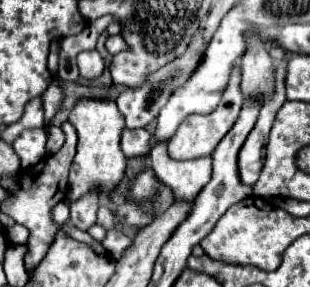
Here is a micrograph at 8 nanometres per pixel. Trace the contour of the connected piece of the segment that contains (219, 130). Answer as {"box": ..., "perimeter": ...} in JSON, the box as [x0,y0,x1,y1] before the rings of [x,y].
{"box":[169,68,243,160],"perimeter":[[[235,68],[231,72],[231,80],[229,86],[221,98],[221,104],[217,106],[217,110],[213,110],[207,116],[199,116],[193,114],[189,116],[179,128],[177,132],[171,136],[169,140],[169,158],[173,160],[189,160],[189,158],[201,158],[201,156],[211,156],[211,152],[217,148],[217,144],[221,142],[221,138],[233,128],[239,112],[241,112],[241,104],[243,104],[243,96],[239,90],[239,82],[241,82],[241,70]]]}

